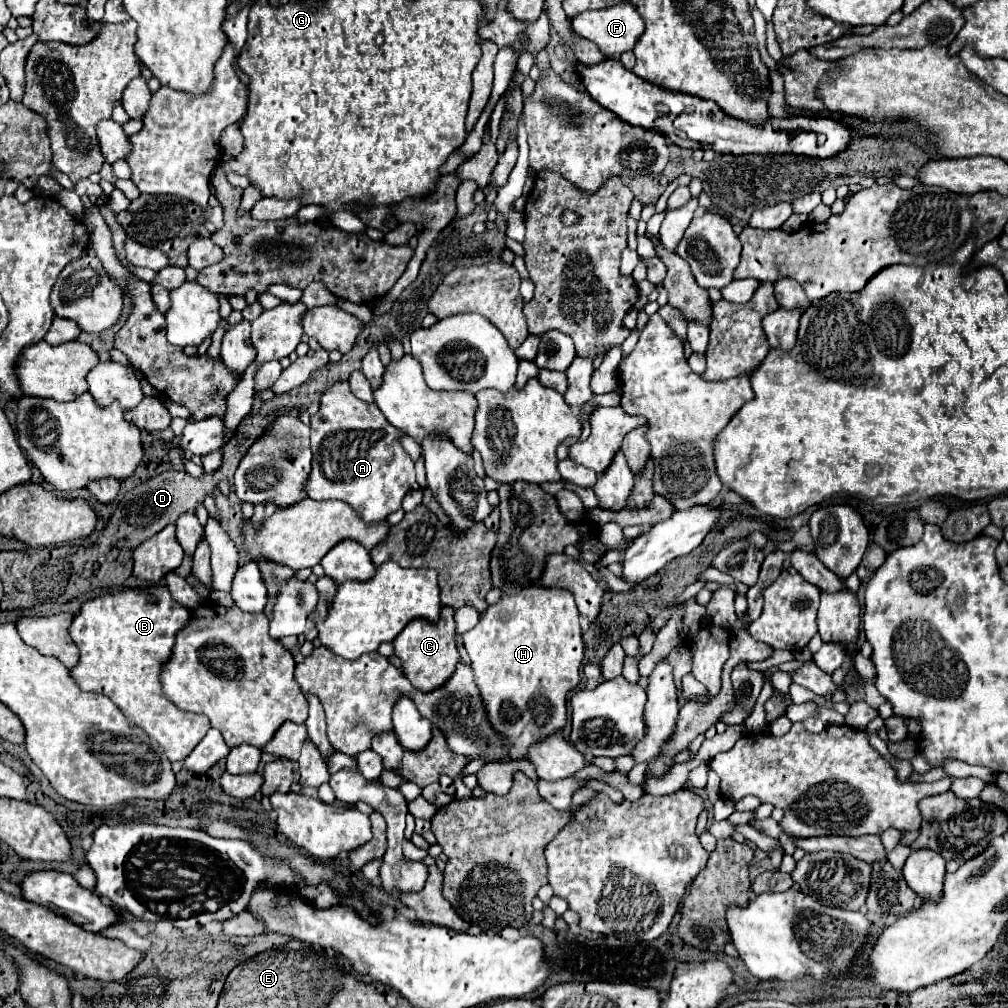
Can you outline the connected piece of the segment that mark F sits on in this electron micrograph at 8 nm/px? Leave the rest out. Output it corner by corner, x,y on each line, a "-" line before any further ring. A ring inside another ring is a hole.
618,2
610,8
576,14
572,18
572,30
598,44
600,52
610,58
634,48
638,36
644,32
644,22
632,4

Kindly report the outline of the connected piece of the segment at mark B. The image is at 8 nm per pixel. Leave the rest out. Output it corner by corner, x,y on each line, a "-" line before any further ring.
152,584
144,588
122,588
122,590
108,592
108,594
86,600
80,612
74,616
72,626
70,626
70,638
80,650
80,660
70,670
78,686
82,690
92,690
92,692
96,690
100,694
106,694
132,720
132,724
140,726
152,740
156,740
164,748
166,758
172,762
186,760
186,756
196,748
196,744
204,738
204,734
210,728
210,722
206,716
178,710
164,696
160,680
158,680
160,662
172,654
174,636
180,628
184,628
188,618
190,618
188,608
174,602
166,586

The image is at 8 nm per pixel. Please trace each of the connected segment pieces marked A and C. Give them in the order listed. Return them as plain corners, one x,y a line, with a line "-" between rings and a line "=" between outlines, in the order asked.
334,382
322,392
320,410
310,418
312,470
308,482
304,482
304,492
312,500
342,500
348,506
352,506
352,510
358,512
366,524
378,524
386,520
388,514
400,510
402,498
416,482
416,476
414,476
414,462
404,452
398,430
390,426
386,420
368,426
368,410
376,410
376,406
358,400
350,392
346,382
=
442,606
438,622
424,622
424,620
412,620
408,626
400,632
400,636
394,638
394,654
402,660
404,672
414,688
428,692
438,686
442,686
454,672
456,662
460,658
456,644
454,644
454,612
450,606

